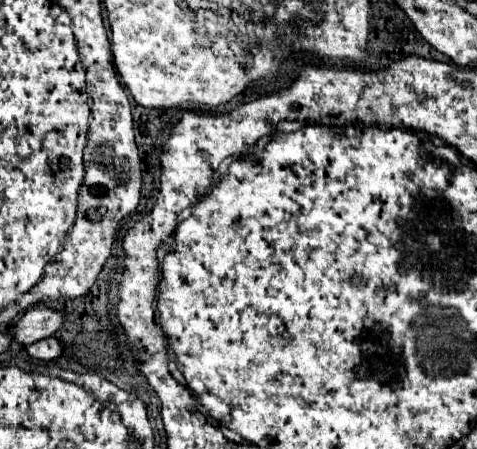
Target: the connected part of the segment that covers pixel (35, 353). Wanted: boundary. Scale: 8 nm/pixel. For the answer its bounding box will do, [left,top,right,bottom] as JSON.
[26,337,62,361]

